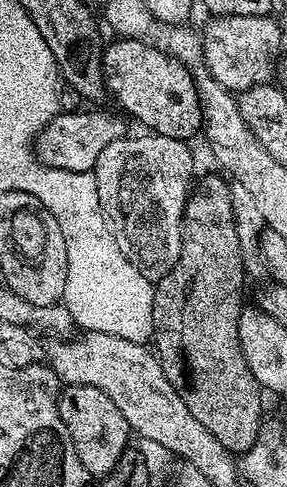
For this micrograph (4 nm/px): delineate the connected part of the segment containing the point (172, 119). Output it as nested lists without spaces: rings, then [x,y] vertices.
[[[116,38],[113,41],[103,49],[103,81],[110,96],[112,94],[130,115],[137,116],[149,133],[191,141],[191,136],[202,128],[195,75],[181,60],[159,47],[151,48],[144,40]]]

